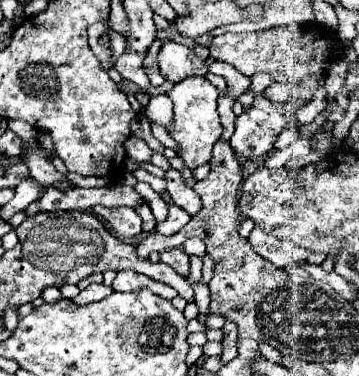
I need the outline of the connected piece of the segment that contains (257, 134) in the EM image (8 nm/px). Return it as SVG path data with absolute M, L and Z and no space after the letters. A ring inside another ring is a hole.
M265 92L255 96L253 106L249 106L241 116L237 116L235 120L235 132L229 140L233 152L237 152L243 158L257 158L257 156L265 156L267 152L273 150L273 144L277 140L277 136L289 128L289 122L285 118L285 102L271 102L267 98Z

